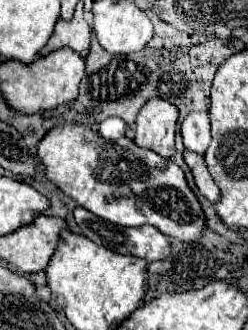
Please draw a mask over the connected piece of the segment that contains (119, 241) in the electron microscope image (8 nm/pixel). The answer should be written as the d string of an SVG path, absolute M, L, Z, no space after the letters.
M84 207L74 209L74 221L78 223L82 235L92 239L96 245L112 249L120 255L134 255L146 261L162 261L170 255L170 241L156 227L144 225L122 229L92 215Z

